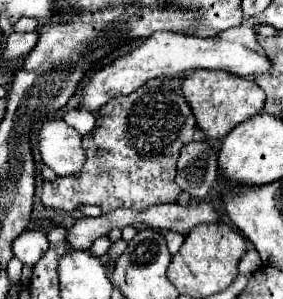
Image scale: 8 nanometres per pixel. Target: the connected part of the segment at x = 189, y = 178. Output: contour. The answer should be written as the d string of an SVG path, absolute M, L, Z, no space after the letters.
M193 140L181 148L175 182L183 192L201 200L215 186L217 178L217 154L209 144L205 144L203 140Z

